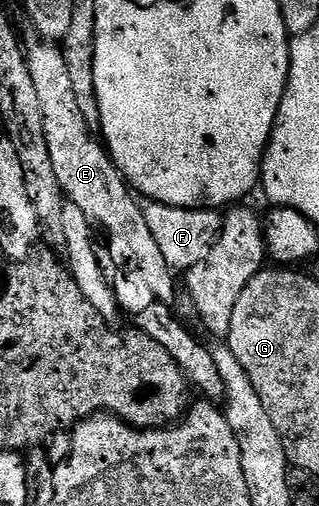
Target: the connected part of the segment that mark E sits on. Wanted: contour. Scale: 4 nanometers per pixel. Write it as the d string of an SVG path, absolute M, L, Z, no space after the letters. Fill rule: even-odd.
M36 34L26 35L23 40L27 66L31 70L31 79L39 97L39 107L43 114L43 135L47 137L47 151L51 154L51 166L55 170L55 178L59 178L59 186L65 194L66 201L83 210L89 219L90 225L105 231L109 239L109 256L113 259L115 267L121 271L121 276L141 296L147 296L150 301L173 302L179 292L179 284L175 279L173 269L163 262L163 254L151 235L147 226L144 207L133 201L134 193L131 191L126 179L113 163L104 143L94 133L89 131L87 122L83 122L83 114L75 102L75 94L71 87L71 77L67 74L67 62L63 62L63 54L56 43L43 40Z

